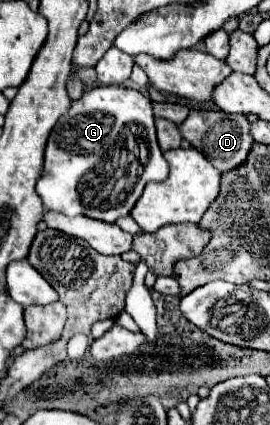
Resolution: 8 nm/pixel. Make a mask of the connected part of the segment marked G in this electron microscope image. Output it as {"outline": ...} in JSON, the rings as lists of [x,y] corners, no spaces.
{"outline":[[[97,85],[93,87],[91,91],[85,91],[83,97],[75,103],[71,103],[69,111],[65,115],[59,117],[59,123],[53,127],[51,135],[49,135],[49,141],[47,141],[47,147],[45,147],[45,163],[43,163],[43,173],[35,185],[35,191],[37,195],[41,197],[43,201],[43,207],[47,211],[57,211],[57,213],[63,213],[67,217],[75,217],[75,215],[85,215],[85,217],[91,217],[91,219],[97,219],[97,221],[103,221],[103,223],[115,223],[119,217],[127,217],[131,215],[131,209],[135,207],[137,199],[141,197],[143,189],[147,183],[155,181],[155,183],[161,183],[165,181],[169,175],[169,165],[165,163],[165,157],[157,145],[157,135],[155,135],[155,117],[153,117],[153,111],[151,111],[151,99],[145,97],[141,91],[137,89],[129,89],[129,87],[121,87],[121,85]]]}

